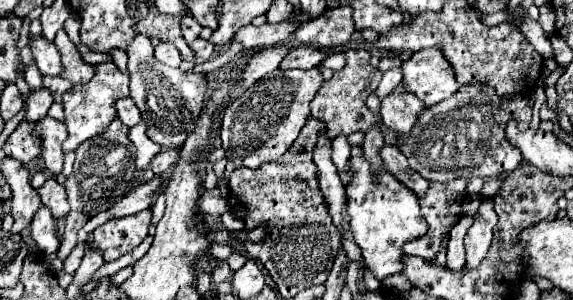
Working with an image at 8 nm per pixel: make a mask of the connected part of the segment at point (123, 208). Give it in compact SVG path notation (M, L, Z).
M154 177L152 181L132 189L128 195L120 197L118 203L114 203L110 209L94 215L78 233L78 245L86 245L88 243L88 237L94 229L98 229L100 225L104 225L106 221L110 219L120 219L120 217L128 217L128 215L134 215L138 211L144 211L144 209L150 209L152 207L152 193L156 189L160 189L162 185L162 179L160 177Z

